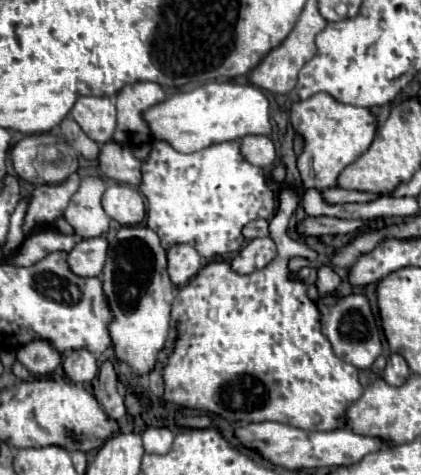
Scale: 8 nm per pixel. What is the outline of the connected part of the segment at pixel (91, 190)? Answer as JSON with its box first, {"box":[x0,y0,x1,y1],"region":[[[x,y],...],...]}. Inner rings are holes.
{"box":[64,177,110,239],"region":[[[84,177],[80,189],[70,199],[70,205],[64,211],[64,219],[74,227],[74,233],[90,239],[100,237],[108,231],[110,217],[104,213],[100,199],[106,187],[100,177]]]}

